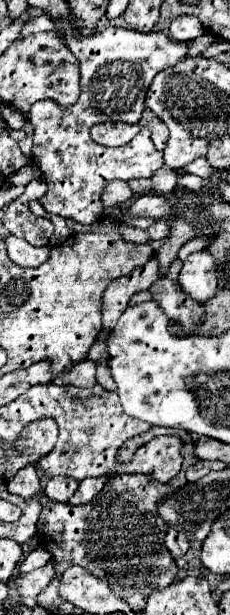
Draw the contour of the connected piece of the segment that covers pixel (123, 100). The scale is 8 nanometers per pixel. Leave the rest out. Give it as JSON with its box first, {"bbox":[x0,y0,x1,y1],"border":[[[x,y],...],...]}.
{"bbox":[29,27,187,225],"border":[[[67,27],[65,31],[67,47],[69,51],[79,59],[79,71],[81,71],[81,97],[71,109],[59,109],[53,101],[39,101],[29,111],[29,121],[35,127],[33,133],[33,161],[41,167],[41,173],[47,177],[47,193],[39,199],[41,205],[47,209],[47,213],[61,215],[65,219],[71,219],[81,225],[91,225],[103,215],[103,203],[101,193],[103,187],[109,181],[123,179],[141,179],[151,177],[161,165],[163,165],[163,153],[155,149],[151,141],[151,133],[147,129],[141,129],[141,133],[129,141],[123,147],[103,147],[91,139],[89,129],[95,123],[101,121],[125,121],[125,123],[139,123],[141,113],[145,109],[145,95],[149,91],[149,85],[153,77],[177,65],[181,59],[187,57],[187,43],[177,43],[169,39],[163,33],[141,33],[133,29],[119,29],[119,27],[105,27],[103,31],[91,35],[91,37],[79,37],[75,27]]]}

